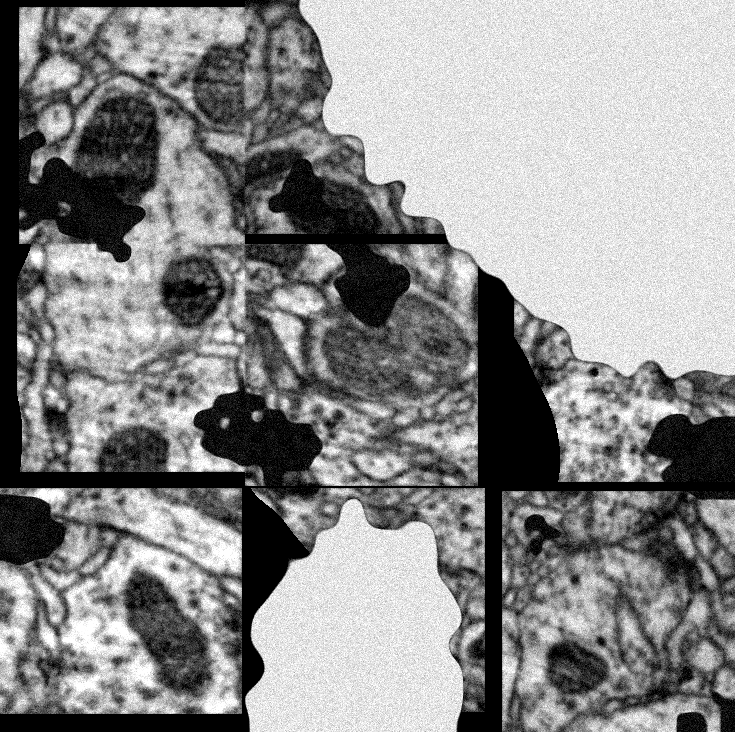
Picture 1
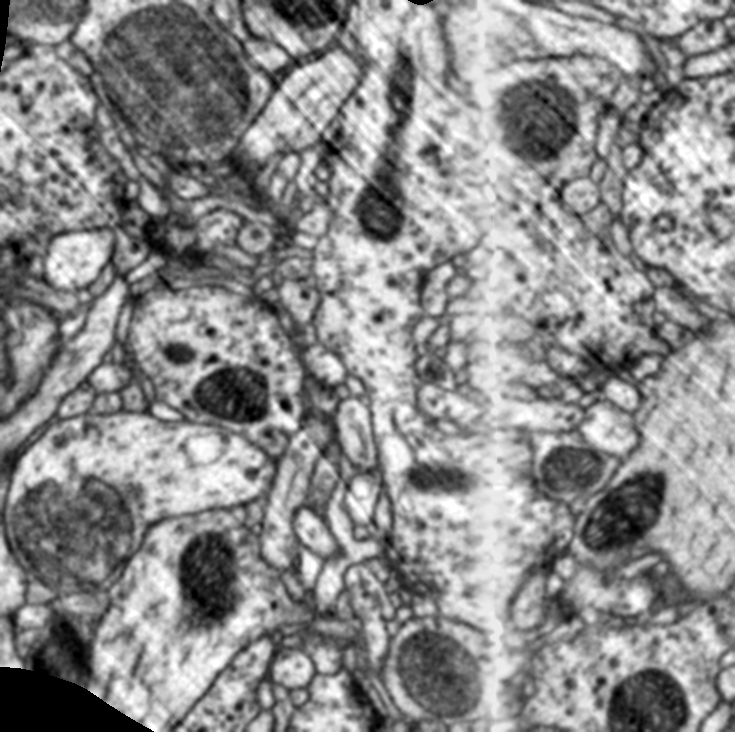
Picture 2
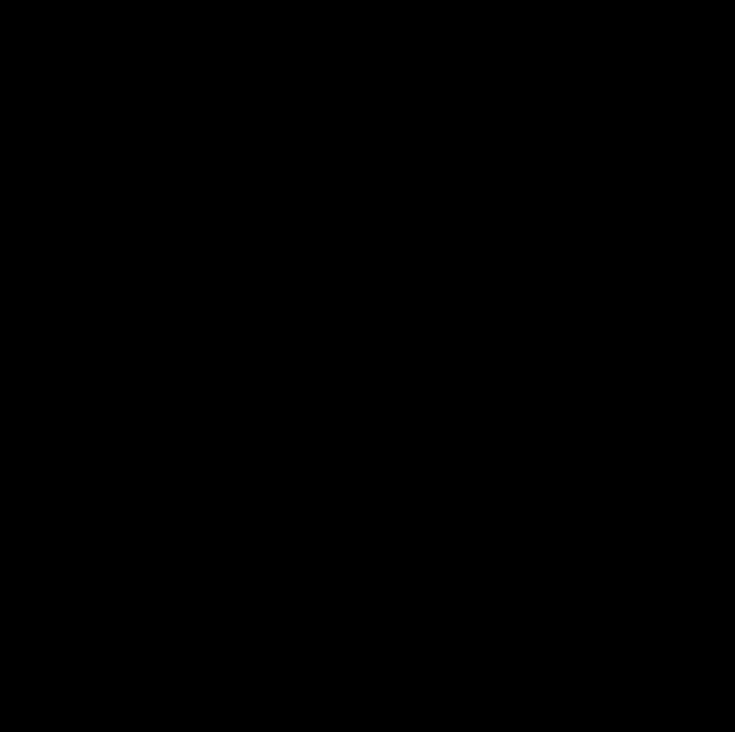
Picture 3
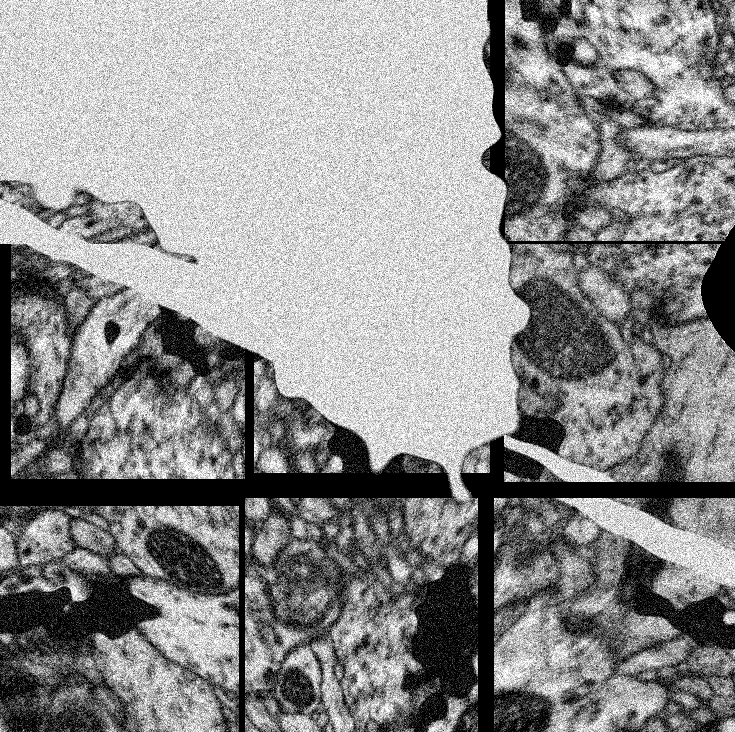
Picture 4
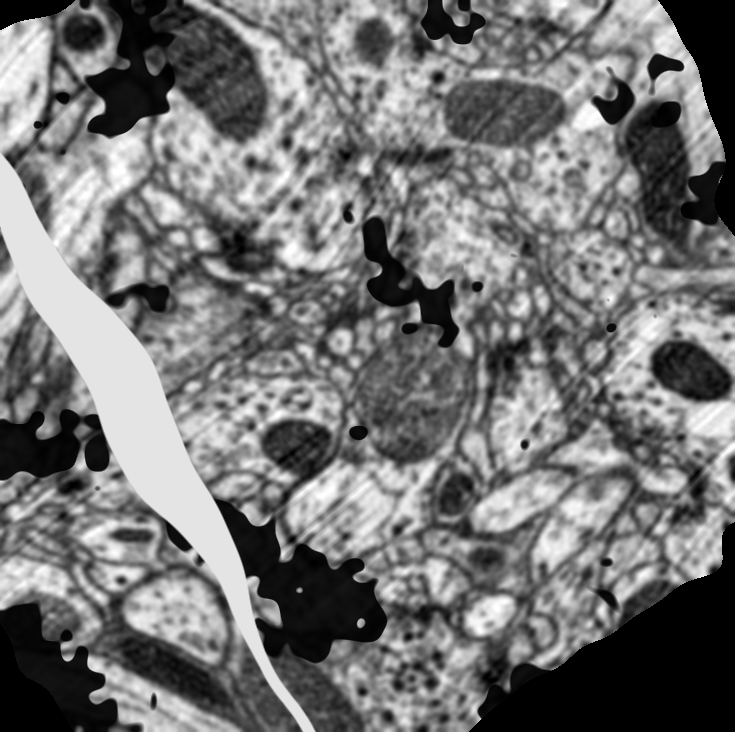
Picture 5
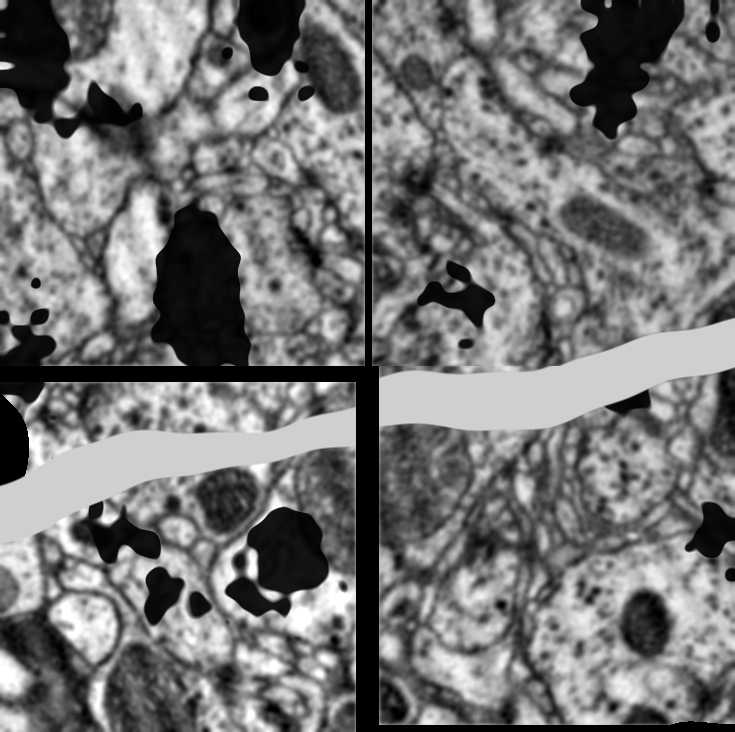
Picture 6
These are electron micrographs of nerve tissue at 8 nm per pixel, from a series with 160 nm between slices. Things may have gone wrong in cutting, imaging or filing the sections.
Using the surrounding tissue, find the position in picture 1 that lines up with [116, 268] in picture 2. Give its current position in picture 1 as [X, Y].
[706, 532]

